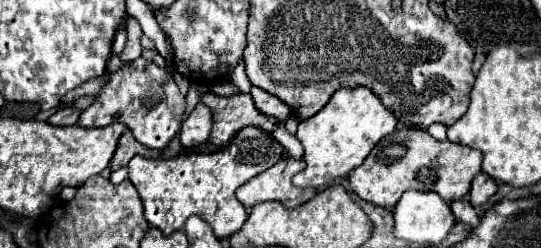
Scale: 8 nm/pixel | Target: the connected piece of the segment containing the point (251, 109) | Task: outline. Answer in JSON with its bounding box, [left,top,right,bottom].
[202,93,278,147]

